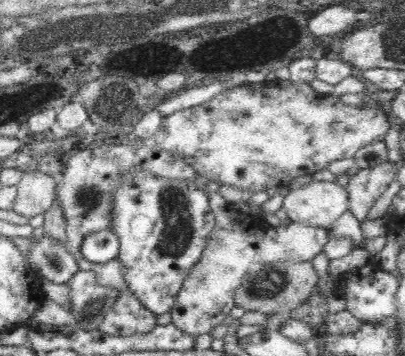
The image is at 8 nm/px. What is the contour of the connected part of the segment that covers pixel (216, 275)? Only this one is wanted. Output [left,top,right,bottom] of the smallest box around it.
[171,192,329,336]

